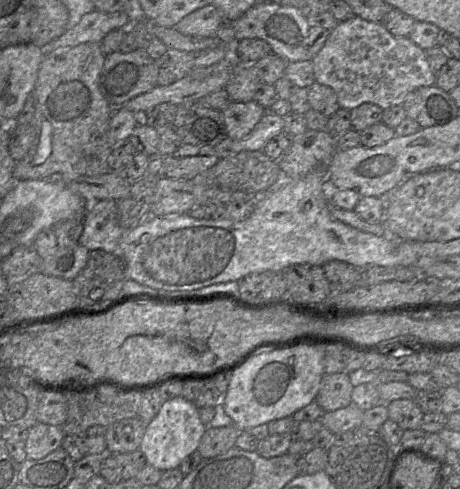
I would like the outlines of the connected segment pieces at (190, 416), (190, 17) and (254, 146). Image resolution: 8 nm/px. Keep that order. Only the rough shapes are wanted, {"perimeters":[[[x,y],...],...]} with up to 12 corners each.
{"perimeters":[[[194,401],[163,402],[139,447],[147,464],[177,468],[206,430]],[[209,4],[174,29],[191,37],[214,37],[224,22]],[[266,111],[235,153],[262,151],[284,132],[284,117]]]}

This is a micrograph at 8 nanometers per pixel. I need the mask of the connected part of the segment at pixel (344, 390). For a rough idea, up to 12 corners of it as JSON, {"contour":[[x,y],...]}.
{"contour":[[347,373],[325,374],[315,402],[324,412],[352,404]]}

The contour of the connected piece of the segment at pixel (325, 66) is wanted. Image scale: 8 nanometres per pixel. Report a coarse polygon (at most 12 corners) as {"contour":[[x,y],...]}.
{"contour":[[339,22],[311,59],[340,108],[383,110],[436,82],[382,23]]}

